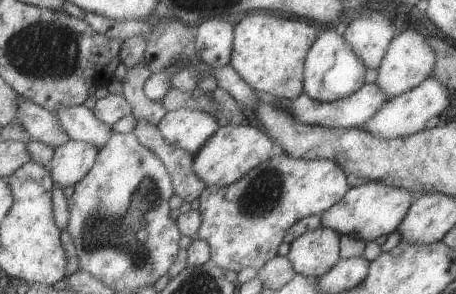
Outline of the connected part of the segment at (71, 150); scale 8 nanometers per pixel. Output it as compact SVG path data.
M76 140L55 147L54 157L48 167L54 185L60 185L62 189L76 185L92 169L98 152L98 147Z

